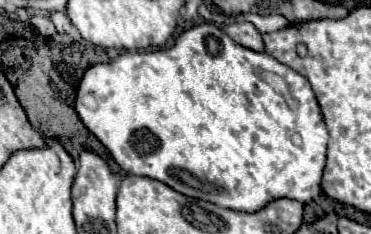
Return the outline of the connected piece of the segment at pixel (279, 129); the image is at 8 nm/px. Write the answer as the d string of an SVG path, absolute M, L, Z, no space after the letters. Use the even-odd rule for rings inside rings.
M200 23L200 25L194 25L186 31L182 31L174 39L174 45L168 49L136 51L136 53L126 51L108 63L90 65L86 69L86 75L82 75L82 79L78 83L76 113L78 113L80 121L86 125L86 129L98 137L98 141L110 151L114 161L126 173L158 179L158 181L170 185L172 189L180 191L182 195L204 199L204 201L216 203L220 207L228 207L234 211L248 211L248 213L262 209L266 203L270 203L272 199L278 199L278 197L288 197L288 199L296 199L300 203L308 203L320 195L320 179L322 179L322 169L324 169L324 161L326 161L328 131L326 131L326 125L324 125L324 119L320 113L320 105L314 97L310 83L302 75L292 71L290 67L278 63L272 55L250 51L250 49L234 43L222 29L218 29L212 23ZM258 71L268 71L270 75L276 75L278 83L276 85L266 83L264 79L260 79ZM282 81L286 83L288 93L282 93Z

